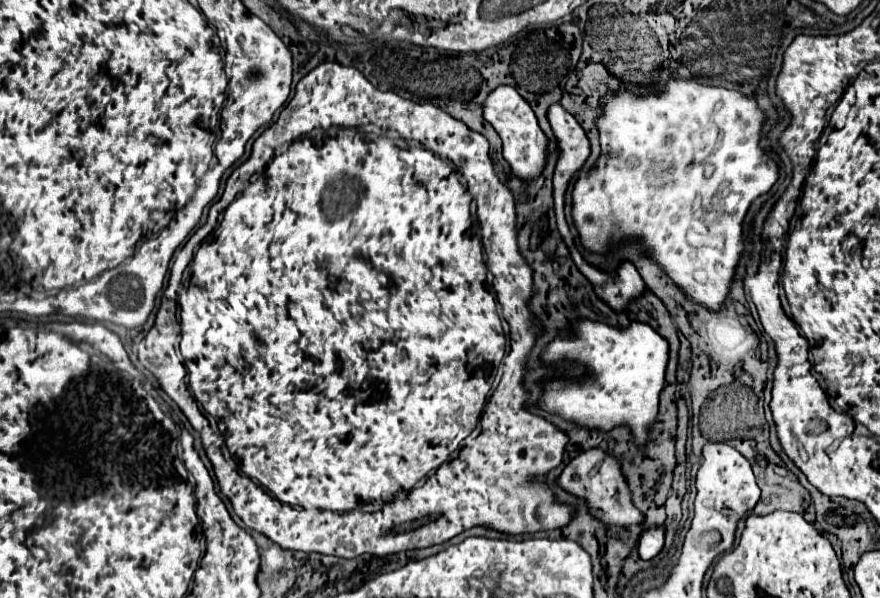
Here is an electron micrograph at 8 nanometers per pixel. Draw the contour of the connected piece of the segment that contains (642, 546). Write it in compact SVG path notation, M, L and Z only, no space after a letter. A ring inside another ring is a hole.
M653 528L645 530L639 540L639 556L641 560L651 560L655 558L663 548L663 528Z

